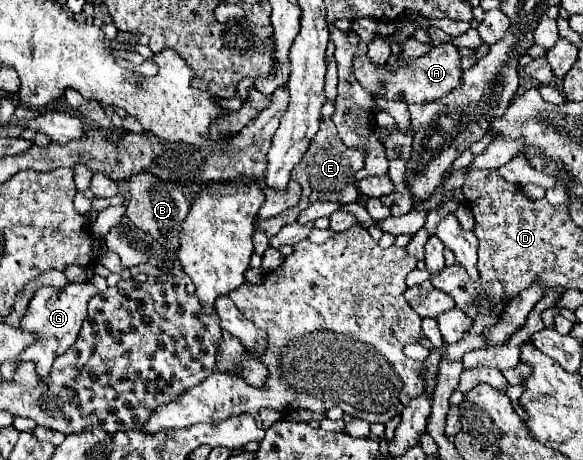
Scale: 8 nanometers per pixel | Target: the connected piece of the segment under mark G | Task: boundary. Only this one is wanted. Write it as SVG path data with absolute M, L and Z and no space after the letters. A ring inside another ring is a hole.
M91 281L85 283L67 283L65 289L53 289L53 287L41 287L35 291L27 315L21 321L21 329L37 333L39 341L37 345L27 347L21 353L23 361L33 361L37 365L37 373L41 377L45 377L55 361L55 357L63 355L77 339L79 331L81 331L81 323L85 321L87 315L87 303L93 295L97 295L97 287Z

